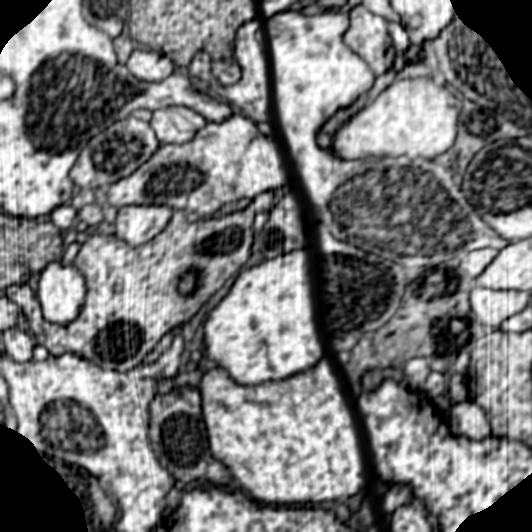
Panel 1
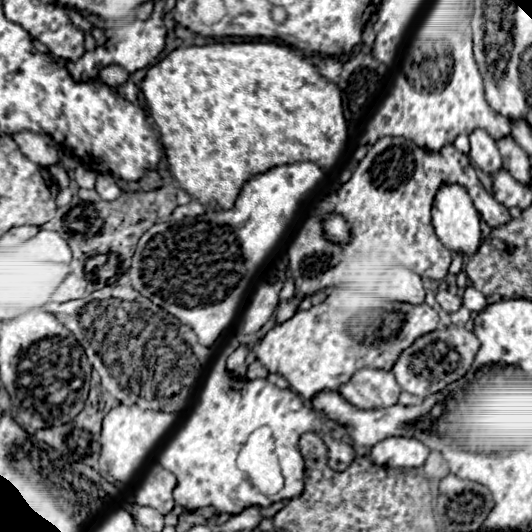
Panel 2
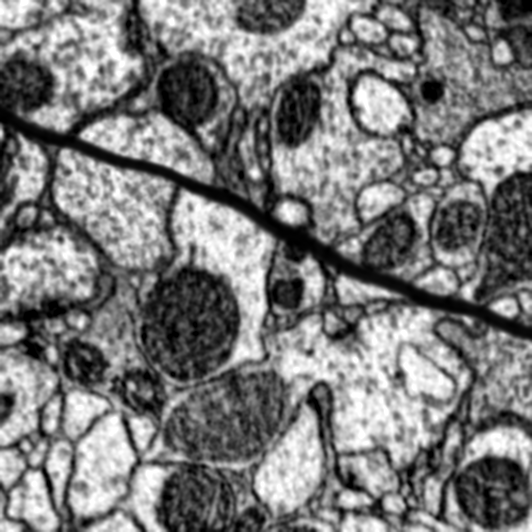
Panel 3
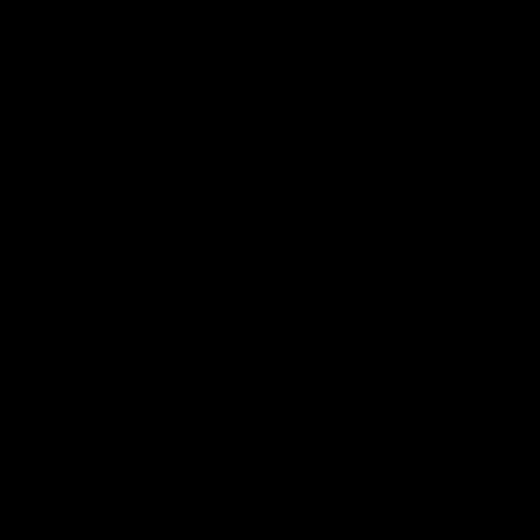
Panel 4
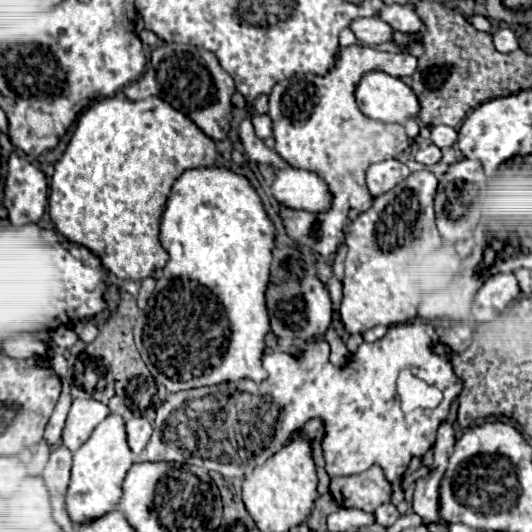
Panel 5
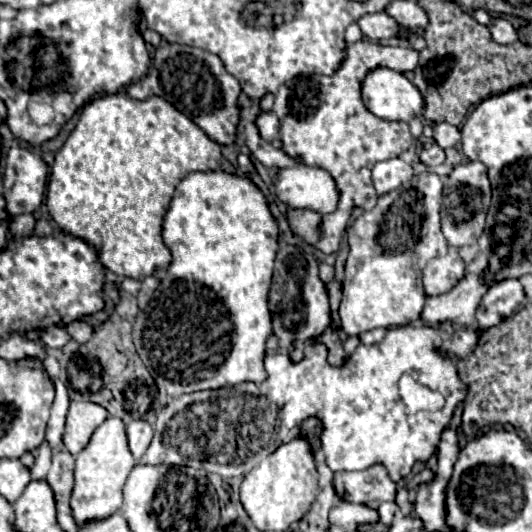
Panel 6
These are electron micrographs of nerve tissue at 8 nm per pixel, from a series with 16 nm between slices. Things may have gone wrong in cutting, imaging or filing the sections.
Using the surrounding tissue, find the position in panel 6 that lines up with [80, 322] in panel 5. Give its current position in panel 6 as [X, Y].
[72, 321]

